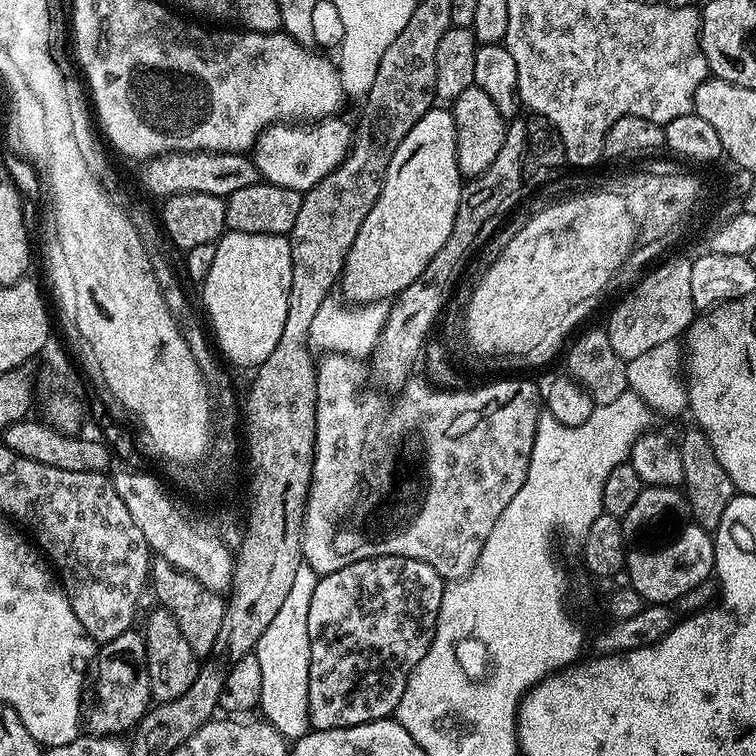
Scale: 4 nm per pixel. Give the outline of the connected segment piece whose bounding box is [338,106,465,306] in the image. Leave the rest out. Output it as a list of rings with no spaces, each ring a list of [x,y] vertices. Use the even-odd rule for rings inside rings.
[[[433,106],[426,114],[422,114],[422,118],[418,118],[418,122],[414,122],[414,130],[410,130],[410,134],[406,134],[406,138],[402,138],[398,150],[394,150],[394,158],[390,158],[390,170],[386,170],[382,194],[378,194],[378,202],[374,202],[370,214],[366,214],[366,222],[362,222],[362,226],[358,230],[358,238],[354,238],[354,242],[350,246],[348,257],[344,263],[344,271],[338,281],[339,291],[344,291],[345,297],[343,296],[343,299],[349,305],[379,304],[391,301],[399,296],[402,290],[406,290],[406,286],[410,286],[410,282],[418,279],[422,274],[422,270],[426,270],[426,266],[430,266],[430,258],[434,258],[434,254],[438,254],[438,250],[442,250],[442,245],[446,243],[446,238],[450,238],[450,230],[454,230],[454,222],[456,221],[458,206],[460,205],[460,195],[464,193],[465,185],[462,183],[462,177],[458,170],[456,123],[451,111],[447,107],[440,107],[444,106]]]

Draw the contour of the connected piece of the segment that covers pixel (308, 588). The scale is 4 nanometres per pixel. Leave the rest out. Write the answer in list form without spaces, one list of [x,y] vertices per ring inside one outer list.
[[[302,566],[298,574],[294,574],[294,586],[290,590],[288,600],[282,602],[274,622],[266,626],[266,634],[258,638],[254,654],[258,658],[258,667],[262,669],[262,694],[259,711],[263,719],[273,724],[284,735],[284,739],[295,742],[310,731],[308,722],[308,611],[310,598],[318,577],[313,570]]]

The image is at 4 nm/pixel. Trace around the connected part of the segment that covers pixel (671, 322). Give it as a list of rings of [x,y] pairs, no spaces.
[[[668,260],[653,272],[639,277],[631,291],[625,291],[616,301],[616,309],[608,316],[606,331],[614,354],[627,362],[641,357],[646,350],[671,340],[679,341],[692,325],[698,310],[690,294],[690,270],[692,260]]]

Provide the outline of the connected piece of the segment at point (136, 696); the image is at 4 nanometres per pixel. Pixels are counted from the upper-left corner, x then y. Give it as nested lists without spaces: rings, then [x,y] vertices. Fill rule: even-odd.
[[[139,631],[118,634],[95,649],[82,693],[82,724],[93,736],[120,736],[135,729],[153,703],[146,670],[146,646]]]

